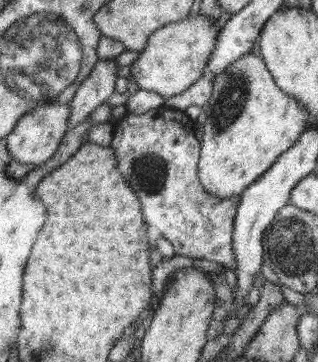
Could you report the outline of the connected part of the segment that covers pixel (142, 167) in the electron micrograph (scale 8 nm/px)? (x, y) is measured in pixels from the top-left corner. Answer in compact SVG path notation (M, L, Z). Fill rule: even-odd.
M165 106L147 111L145 114L126 114L115 124L111 148L118 160L118 171L129 183L132 192L141 203L145 220L155 226L163 238L174 248L174 254L189 258L205 258L217 262L230 271L236 269L233 252L232 234L234 218L240 196L219 200L205 192L198 177L198 160L200 157L200 139L195 136L195 122L184 111L168 109Z

